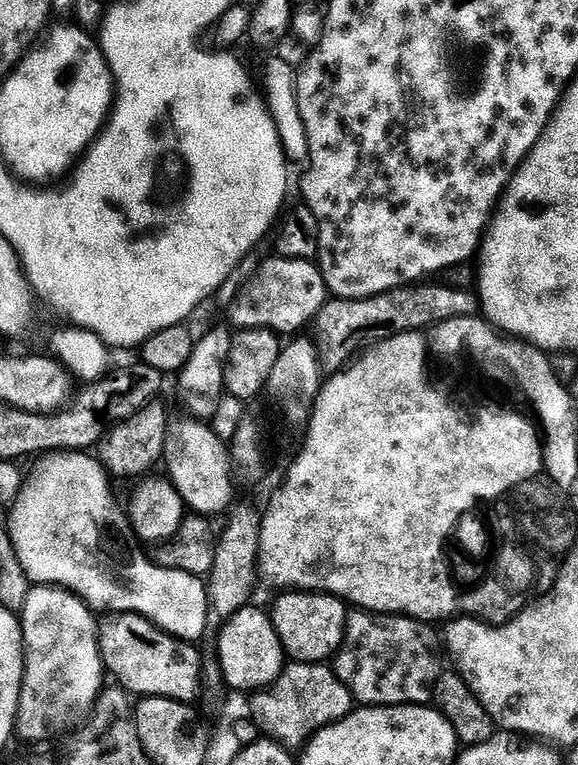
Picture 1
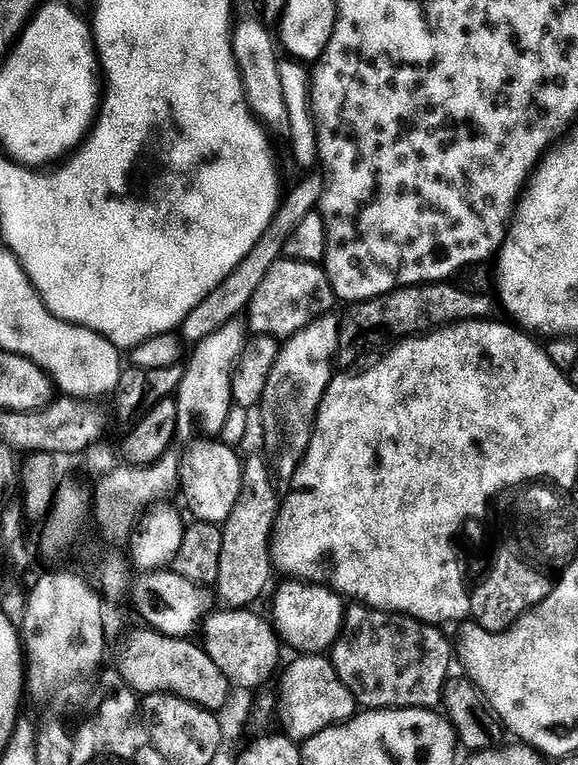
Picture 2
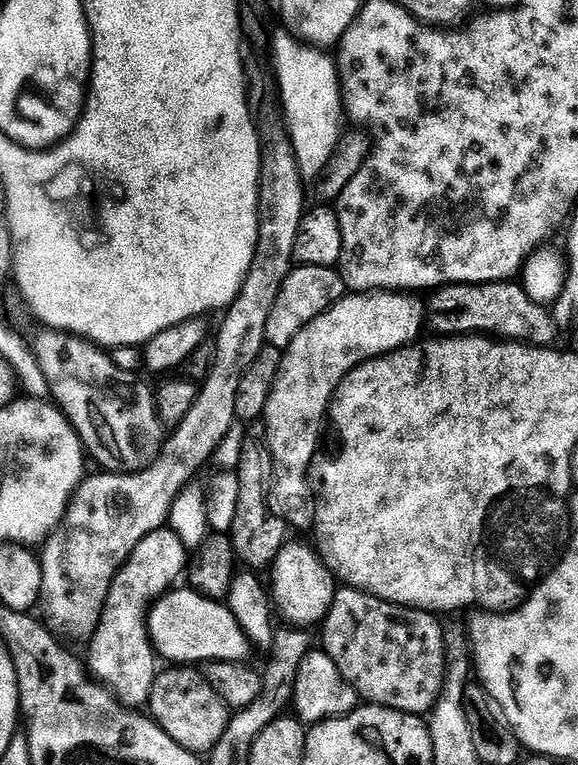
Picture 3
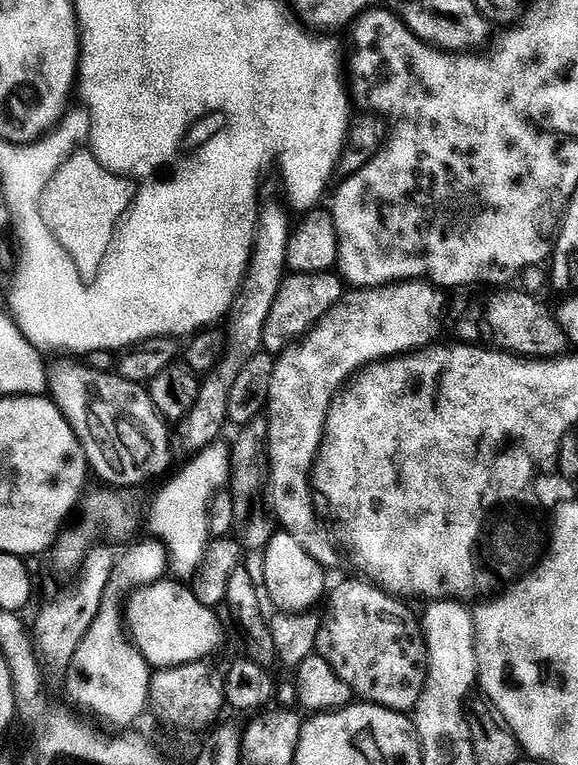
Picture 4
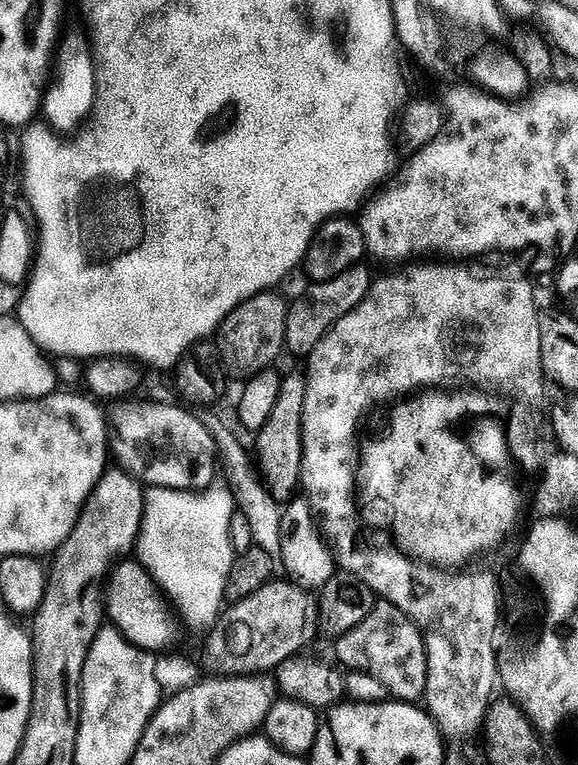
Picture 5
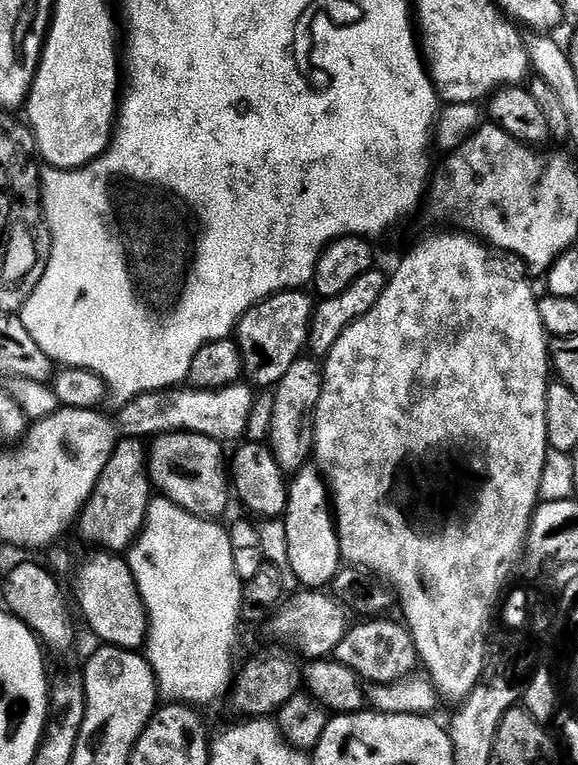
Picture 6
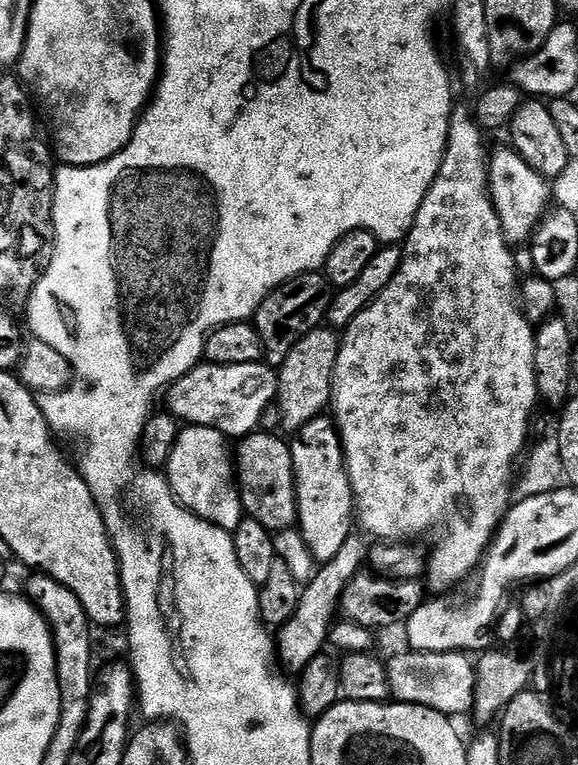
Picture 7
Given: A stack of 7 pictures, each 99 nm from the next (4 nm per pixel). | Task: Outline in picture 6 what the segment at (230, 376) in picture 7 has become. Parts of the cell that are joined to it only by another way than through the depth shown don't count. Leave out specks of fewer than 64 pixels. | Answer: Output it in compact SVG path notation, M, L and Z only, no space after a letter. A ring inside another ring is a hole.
M237 382L227 384L224 388L180 387L184 386L156 388L153 392L142 392L133 400L127 401L121 407L124 409L120 412L120 418L118 417L119 431L124 436L137 437L140 431L203 430L225 441L226 439L239 441L245 435L243 432L247 430L248 423L252 420L252 407L256 404L251 383Z

